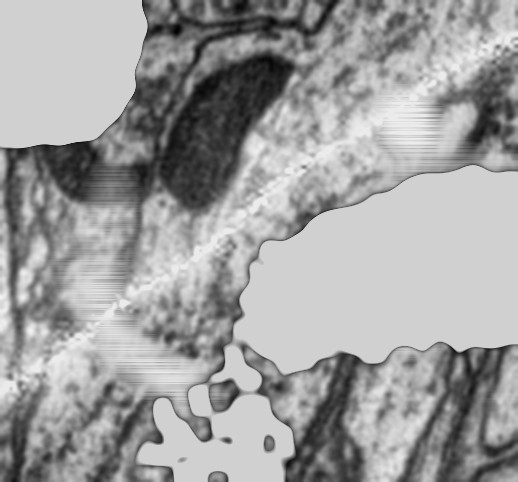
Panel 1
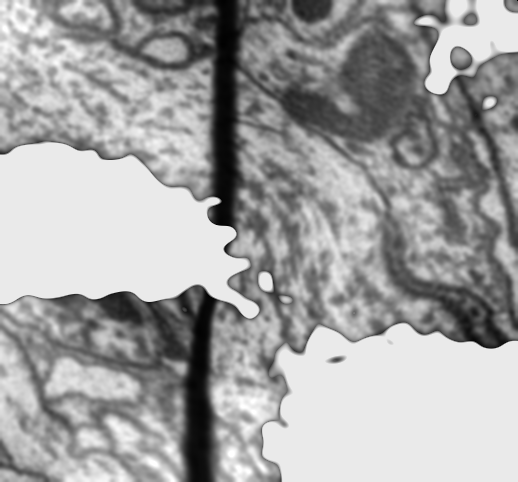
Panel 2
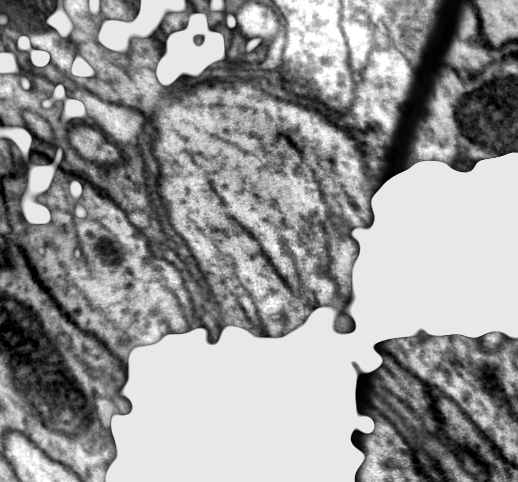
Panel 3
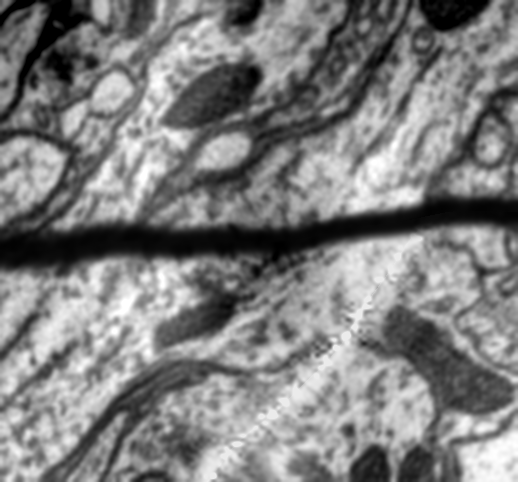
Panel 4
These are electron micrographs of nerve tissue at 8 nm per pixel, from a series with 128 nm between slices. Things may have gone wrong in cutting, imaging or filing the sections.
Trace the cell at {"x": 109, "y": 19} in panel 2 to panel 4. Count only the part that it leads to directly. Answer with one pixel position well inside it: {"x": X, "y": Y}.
{"x": 490, "y": 138}

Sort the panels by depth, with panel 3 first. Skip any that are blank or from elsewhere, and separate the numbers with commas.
3, 4, 2, 1

